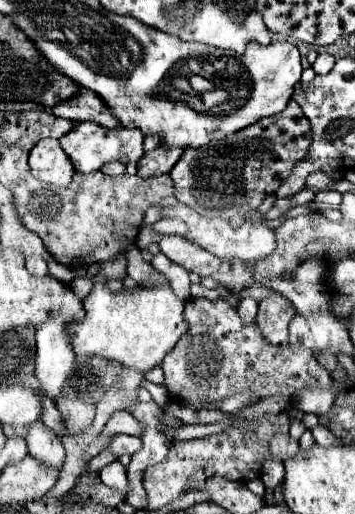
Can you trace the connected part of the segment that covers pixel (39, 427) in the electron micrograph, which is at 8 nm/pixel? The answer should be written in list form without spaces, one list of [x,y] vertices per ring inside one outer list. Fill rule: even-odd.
[[[42,421],[32,423],[28,427],[26,441],[28,441],[28,453],[34,459],[44,463],[46,467],[62,469],[62,465],[64,465],[64,445],[62,445],[60,437],[50,427],[46,427]]]

